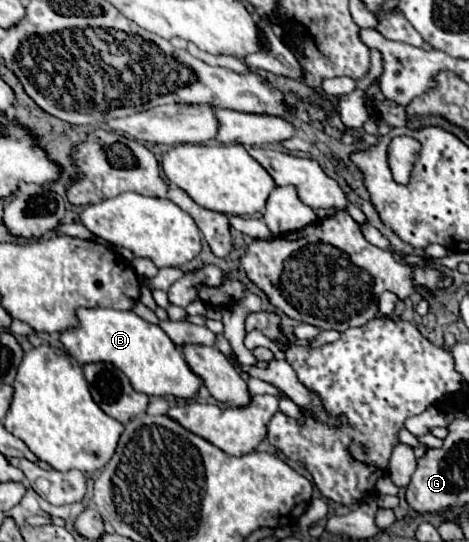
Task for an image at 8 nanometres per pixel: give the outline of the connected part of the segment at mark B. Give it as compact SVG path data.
M79 308L77 318L79 326L75 330L65 330L61 334L61 342L79 364L97 360L111 362L129 376L137 392L145 392L149 396L171 394L175 398L193 398L203 386L203 380L189 368L171 338L157 324L145 322L133 310L121 312L113 308Z

